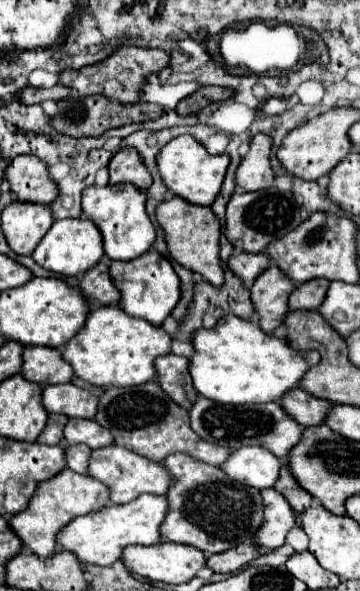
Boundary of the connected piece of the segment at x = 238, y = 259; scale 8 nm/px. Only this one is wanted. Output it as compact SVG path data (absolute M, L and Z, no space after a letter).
M238 253L238 255L230 255L228 259L228 269L242 281L254 281L268 265L270 265L270 259L266 259L266 255L262 253L258 255Z

